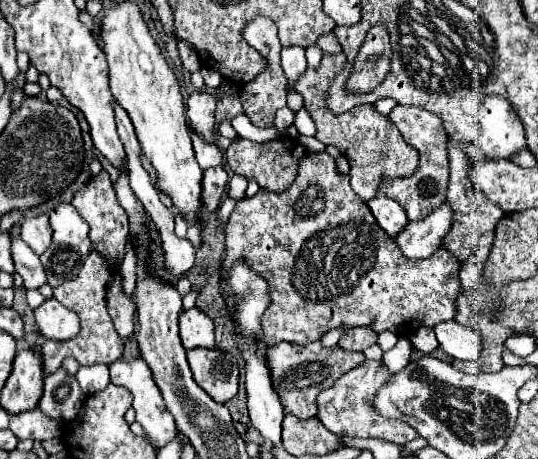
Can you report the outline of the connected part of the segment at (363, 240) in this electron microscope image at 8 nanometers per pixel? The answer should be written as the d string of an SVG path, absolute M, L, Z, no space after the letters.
M305 152L305 156L299 160L299 172L295 182L285 190L285 192L271 192L271 190L259 190L253 198L243 198L237 202L235 210L229 216L227 222L227 242L225 242L225 260L223 260L223 268L233 266L233 262L237 258L247 260L259 274L263 274L269 282L271 288L271 296L273 296L273 304L269 306L265 318L263 318L263 342L265 344L277 344L277 342L295 342L295 344L309 344L313 340L319 340L327 330L337 328L337 326L371 326L375 332L383 332L389 330L397 336L407 336L417 332L421 326L437 326L443 320L453 320L455 318L455 296L459 294L461 288L461 280L459 280L459 270L461 270L461 262L457 262L457 258L449 252L439 248L435 254L431 254L429 258L423 260L409 260L403 256L401 248L397 246L397 242L393 238L389 238L385 234L385 230L377 224L375 216L371 214L369 206L353 192L353 188L349 186L349 178L341 176L335 168L335 160L327 154L327 152Z

